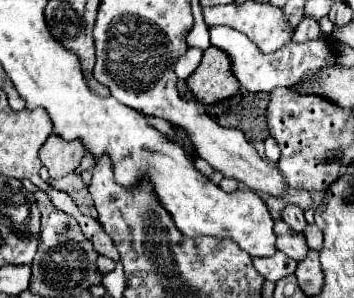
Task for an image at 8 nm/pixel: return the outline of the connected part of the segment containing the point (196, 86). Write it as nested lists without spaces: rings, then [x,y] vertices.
[[[208,47],[204,51],[202,63],[190,75],[186,87],[202,105],[214,105],[218,101],[230,99],[240,89],[236,77],[228,71],[228,59],[224,59],[218,47]]]

